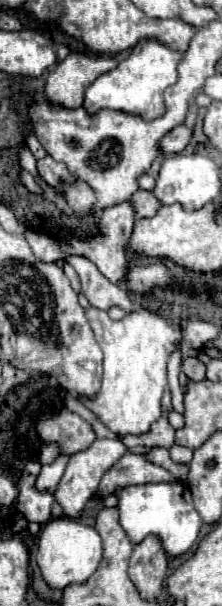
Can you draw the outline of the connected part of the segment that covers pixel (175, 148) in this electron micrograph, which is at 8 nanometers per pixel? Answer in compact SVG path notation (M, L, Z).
M180 124L162 138L162 152L182 152L192 140L192 128Z

